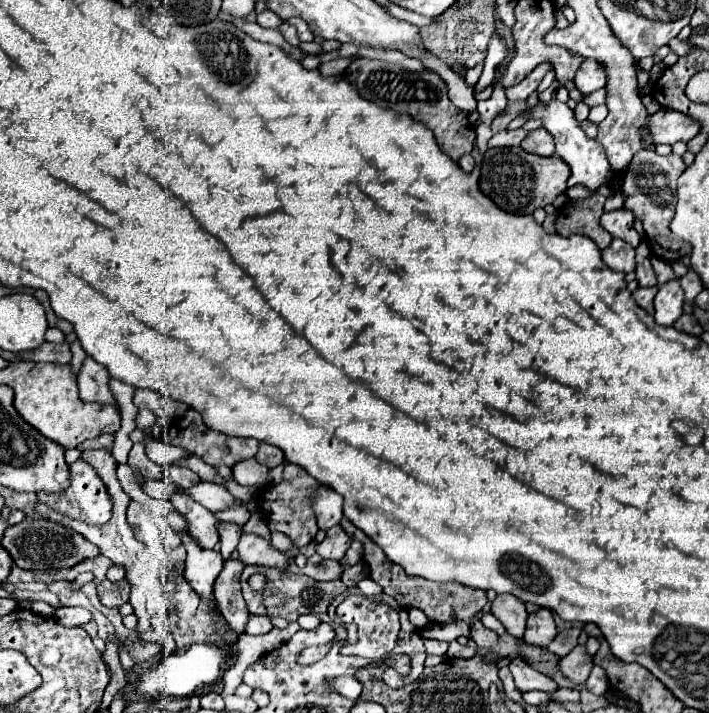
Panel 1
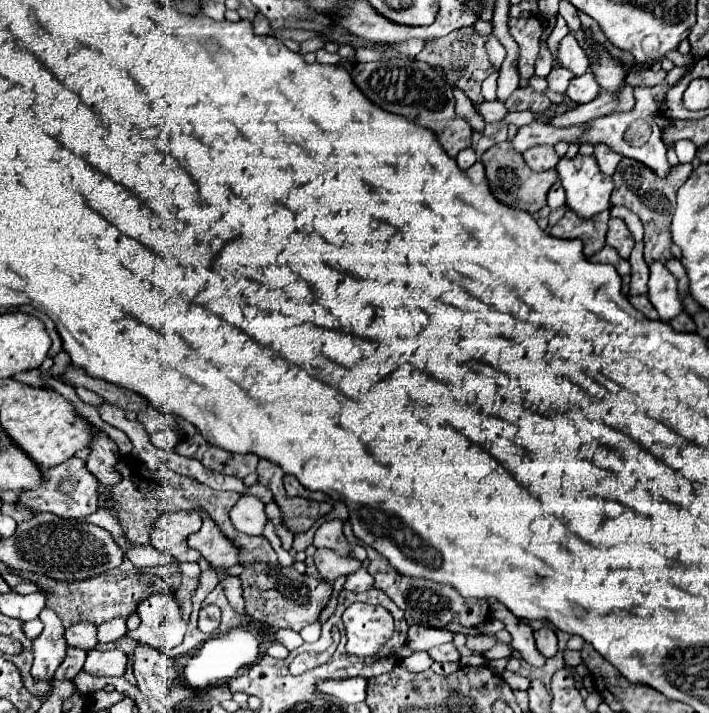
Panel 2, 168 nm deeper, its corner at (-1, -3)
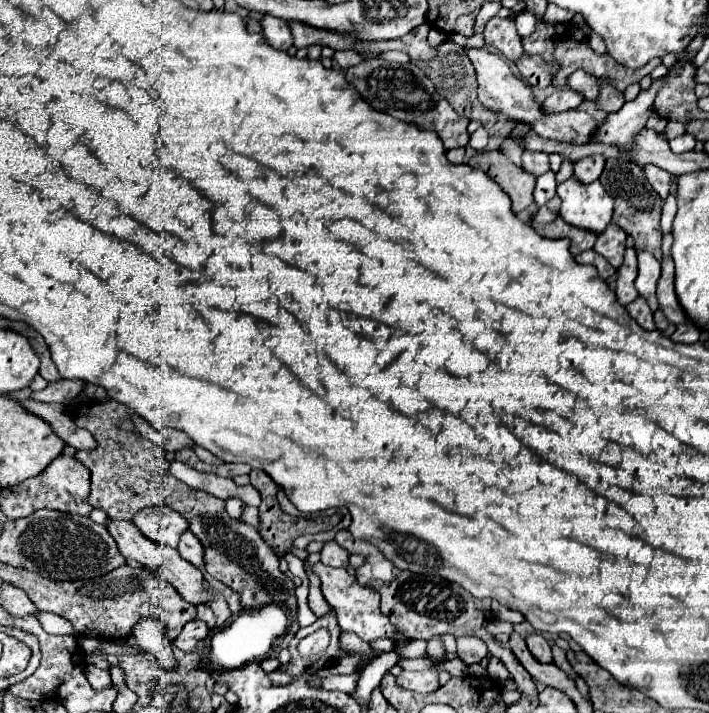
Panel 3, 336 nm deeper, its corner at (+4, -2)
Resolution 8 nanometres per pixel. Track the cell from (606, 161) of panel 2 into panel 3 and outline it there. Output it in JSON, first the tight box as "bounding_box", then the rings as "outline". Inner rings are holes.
{"bounding_box":[573,155,605,183],"outline":[[[595,155],[595,157],[585,157],[585,159],[579,159],[575,165],[573,165],[573,177],[581,183],[593,183],[599,179],[599,173],[603,171],[603,165],[605,165],[605,159],[601,155]]]}

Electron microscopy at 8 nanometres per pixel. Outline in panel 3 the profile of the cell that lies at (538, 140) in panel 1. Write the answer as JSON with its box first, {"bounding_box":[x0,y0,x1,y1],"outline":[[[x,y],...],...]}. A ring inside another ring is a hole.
{"bounding_box":[523,151,549,177],"outline":[[[523,151],[523,169],[535,177],[549,171],[549,155],[539,151]]]}

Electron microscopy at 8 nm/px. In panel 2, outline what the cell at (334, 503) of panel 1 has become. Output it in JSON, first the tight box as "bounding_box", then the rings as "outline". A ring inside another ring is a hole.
{"bounding_box":[314,520,366,560],"outline":[[[328,520],[328,522],[320,524],[320,528],[316,530],[316,536],[314,536],[314,546],[316,548],[320,548],[320,546],[332,548],[340,554],[346,554],[350,550],[358,560],[364,560],[366,550],[362,550],[360,546],[348,544],[348,540],[342,534],[342,526],[344,526],[344,520]]]}

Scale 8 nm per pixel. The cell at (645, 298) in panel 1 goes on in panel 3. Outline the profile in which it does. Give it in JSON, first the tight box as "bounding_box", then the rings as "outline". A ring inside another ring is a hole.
{"bounding_box":[627,297,655,331],"outline":[[[637,297],[631,305],[627,305],[627,311],[629,315],[647,331],[653,331],[655,329],[655,323],[653,323],[653,313],[651,309],[647,307],[647,303],[643,301],[643,297]]]}

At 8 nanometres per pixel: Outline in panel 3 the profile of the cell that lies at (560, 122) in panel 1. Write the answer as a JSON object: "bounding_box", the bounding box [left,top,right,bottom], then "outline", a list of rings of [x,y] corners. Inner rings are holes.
{"bounding_box":[557,177,613,235],"outline":[[[571,177],[557,187],[557,195],[561,197],[559,213],[569,225],[601,235],[611,223],[613,201],[599,181],[579,185],[579,181]]]}

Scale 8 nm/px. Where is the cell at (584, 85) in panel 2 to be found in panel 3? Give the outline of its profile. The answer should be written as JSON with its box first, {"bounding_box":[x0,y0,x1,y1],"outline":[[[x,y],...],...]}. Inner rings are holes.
{"bounding_box":[541,87,583,113],"outline":[[[565,87],[565,89],[555,91],[553,95],[549,95],[549,97],[541,103],[541,109],[543,109],[545,113],[563,113],[563,111],[571,111],[571,109],[579,107],[581,101],[583,101],[583,97],[581,97],[577,91]]]}

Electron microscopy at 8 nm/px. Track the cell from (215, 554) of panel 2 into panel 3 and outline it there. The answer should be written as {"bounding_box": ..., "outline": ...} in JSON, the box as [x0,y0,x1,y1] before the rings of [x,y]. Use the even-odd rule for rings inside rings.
{"bounding_box":[177,531,203,565],"outline":[[[185,531],[183,535],[181,535],[181,539],[179,539],[179,545],[177,545],[177,553],[185,559],[185,561],[189,561],[189,563],[193,563],[193,565],[203,565],[203,549],[201,549],[201,545],[199,545],[199,539],[191,533],[191,531]]]}

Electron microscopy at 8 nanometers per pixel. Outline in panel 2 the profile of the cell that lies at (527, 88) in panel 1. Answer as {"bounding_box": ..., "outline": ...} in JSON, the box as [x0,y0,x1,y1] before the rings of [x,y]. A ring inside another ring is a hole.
{"bounding_box":[558,32,590,76],"outline":[[[568,32],[562,42],[558,44],[558,62],[560,66],[568,68],[572,74],[580,76],[590,68],[590,62],[582,50],[582,46],[578,44],[578,40],[572,36],[572,32]]]}

